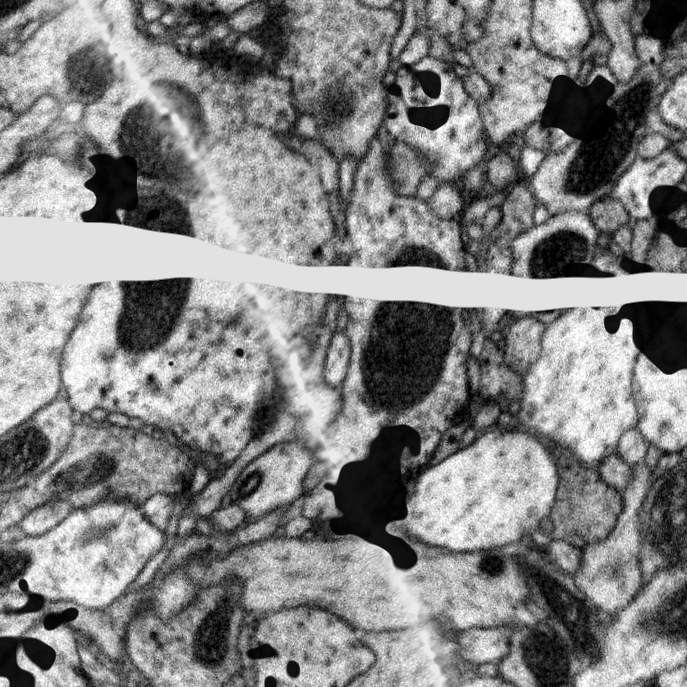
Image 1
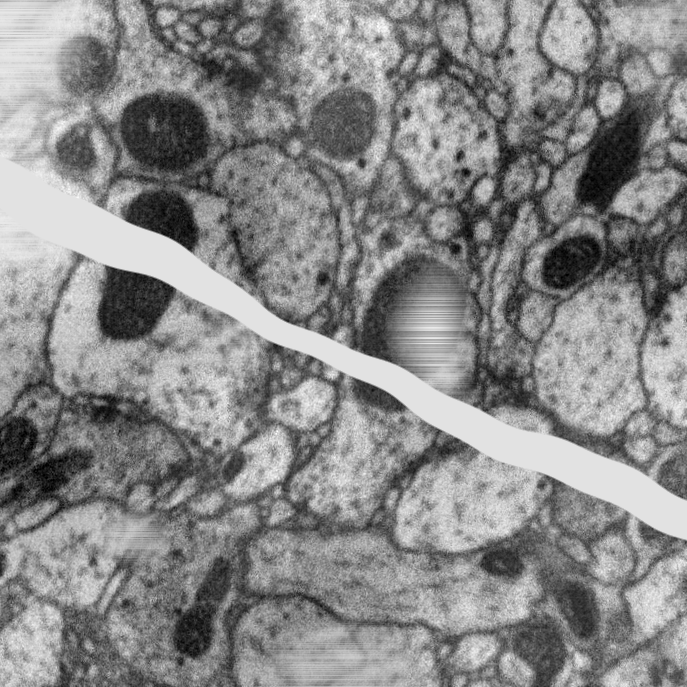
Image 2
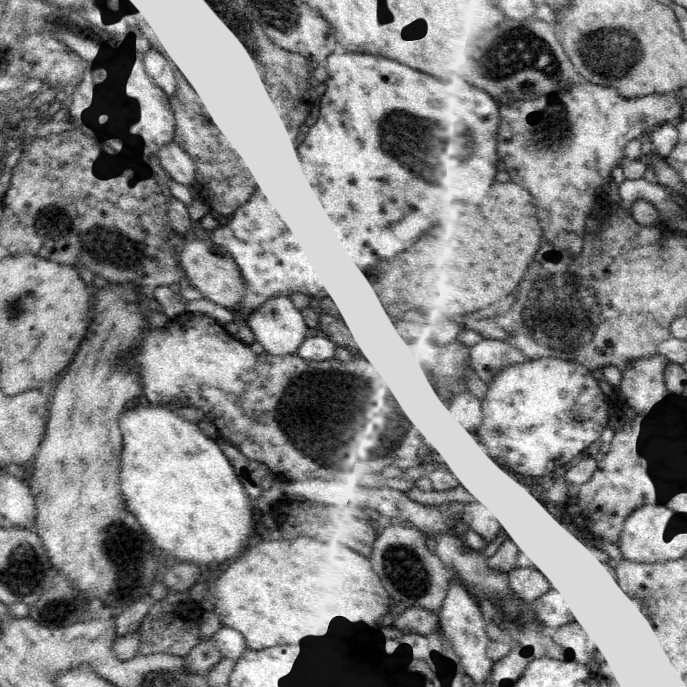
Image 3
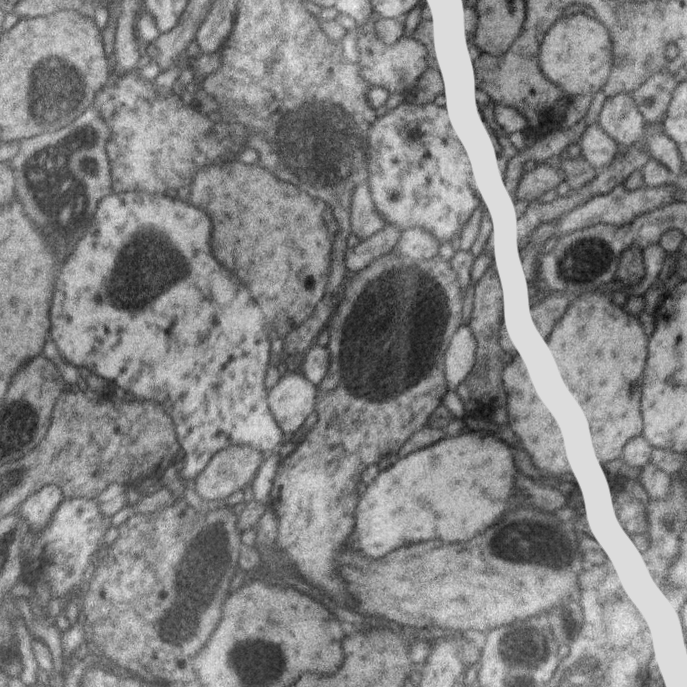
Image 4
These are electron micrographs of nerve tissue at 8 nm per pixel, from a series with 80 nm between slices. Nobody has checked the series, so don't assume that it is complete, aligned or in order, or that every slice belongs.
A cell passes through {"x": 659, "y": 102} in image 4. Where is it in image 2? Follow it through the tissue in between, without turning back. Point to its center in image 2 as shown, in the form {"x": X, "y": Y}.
{"x": 635, "y": 73}

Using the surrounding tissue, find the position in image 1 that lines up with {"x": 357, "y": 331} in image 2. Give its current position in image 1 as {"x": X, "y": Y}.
{"x": 347, "y": 354}

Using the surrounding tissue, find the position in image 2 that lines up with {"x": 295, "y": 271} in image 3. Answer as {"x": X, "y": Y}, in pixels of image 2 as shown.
{"x": 250, "y": 388}

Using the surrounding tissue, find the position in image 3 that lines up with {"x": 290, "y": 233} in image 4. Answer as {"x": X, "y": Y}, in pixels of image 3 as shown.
{"x": 472, "y": 274}

